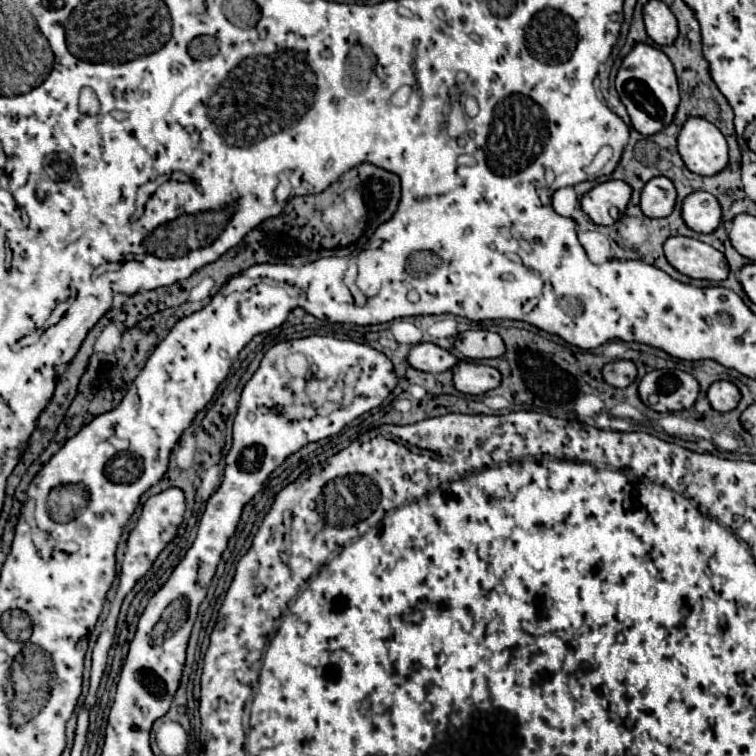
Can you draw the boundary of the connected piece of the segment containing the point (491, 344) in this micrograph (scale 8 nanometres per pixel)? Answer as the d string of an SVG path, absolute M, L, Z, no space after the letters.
M466 330L458 334L454 348L462 358L472 358L472 360L496 358L504 354L502 338L488 330Z

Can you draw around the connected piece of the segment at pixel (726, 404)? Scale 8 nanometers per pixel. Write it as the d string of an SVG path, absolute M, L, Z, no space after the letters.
M714 382L708 388L708 402L716 412L730 412L740 400L740 392L732 382Z

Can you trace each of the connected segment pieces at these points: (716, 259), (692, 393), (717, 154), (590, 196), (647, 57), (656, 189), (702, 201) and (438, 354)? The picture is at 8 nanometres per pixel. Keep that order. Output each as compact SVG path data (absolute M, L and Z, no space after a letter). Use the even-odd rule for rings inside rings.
M670 236L664 244L664 256L670 266L688 278L720 282L730 272L726 258L716 248L686 236Z
M652 370L640 380L638 396L654 412L680 412L696 402L698 382L682 370ZM650 394L658 394L656 406L648 404Z
M698 116L684 122L678 134L678 152L684 166L700 176L714 176L728 164L728 146L722 132Z
M608 180L596 184L590 192L582 196L582 210L590 216L594 224L614 224L616 220L610 218L608 210L616 206L620 214L624 214L632 188L622 180Z
M636 44L630 54L622 60L622 66L616 74L616 90L622 100L622 104L628 110L628 116L632 120L632 128L640 134L656 134L664 126L668 126L676 114L680 94L678 94L678 82L674 68L668 60L668 56L650 44Z
M666 176L652 178L640 194L640 210L648 218L664 218L672 212L676 202L674 184Z
M692 192L682 202L682 220L694 232L714 232L720 224L720 204L708 192Z
M420 342L410 348L408 364L414 370L422 370L422 372L444 372L454 368L458 364L458 358L452 352L442 350L432 342Z

